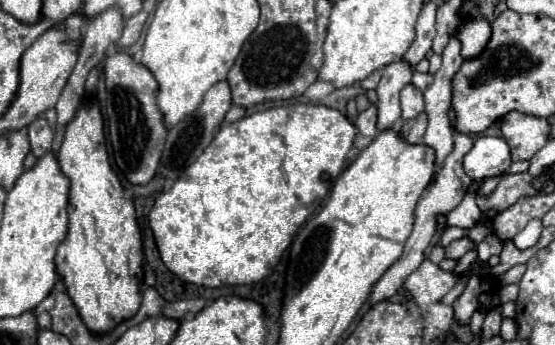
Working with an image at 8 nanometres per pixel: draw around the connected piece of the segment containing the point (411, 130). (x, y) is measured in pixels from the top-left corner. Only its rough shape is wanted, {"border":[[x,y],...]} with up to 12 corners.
{"border":[[426,114],[406,120],[400,126],[400,136],[408,144],[422,144],[428,126]]}

